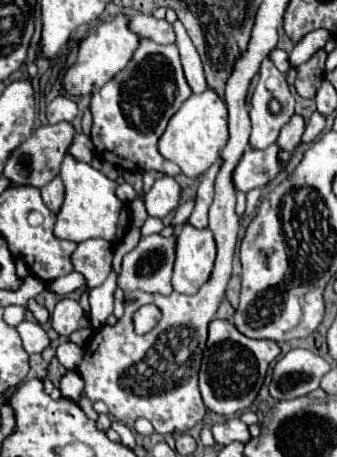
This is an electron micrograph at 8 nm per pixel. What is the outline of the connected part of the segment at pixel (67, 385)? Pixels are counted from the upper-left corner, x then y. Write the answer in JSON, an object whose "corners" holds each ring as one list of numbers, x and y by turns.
{"corners":[[67,371,65,375,61,375,61,379,59,379,59,391,61,391,61,397,71,399,71,401,77,403,79,397,81,397,81,391,83,391,83,381,81,381,79,373]]}

